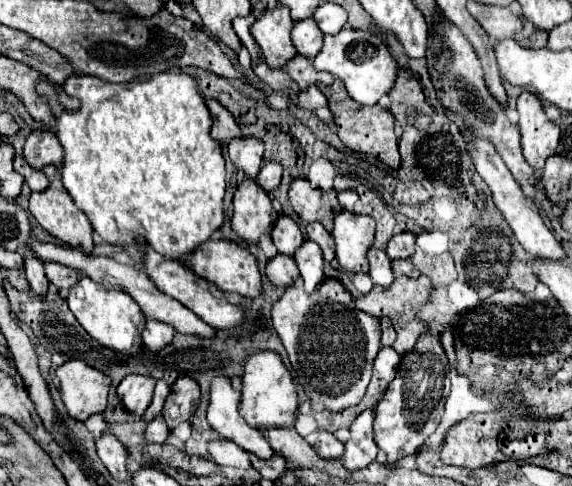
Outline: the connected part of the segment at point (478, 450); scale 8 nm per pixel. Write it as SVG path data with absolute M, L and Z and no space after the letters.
M472 414L446 432L440 448L440 460L444 464L478 468L504 460L502 452L496 448L496 434L492 428L488 428L486 422L480 424L484 418L482 414Z

